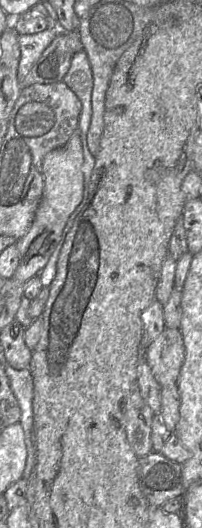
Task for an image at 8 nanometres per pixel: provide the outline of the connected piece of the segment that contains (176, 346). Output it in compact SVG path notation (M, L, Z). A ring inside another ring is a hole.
M165 328L163 332L142 351L146 362L161 387L177 384L185 359L183 336L179 329Z

